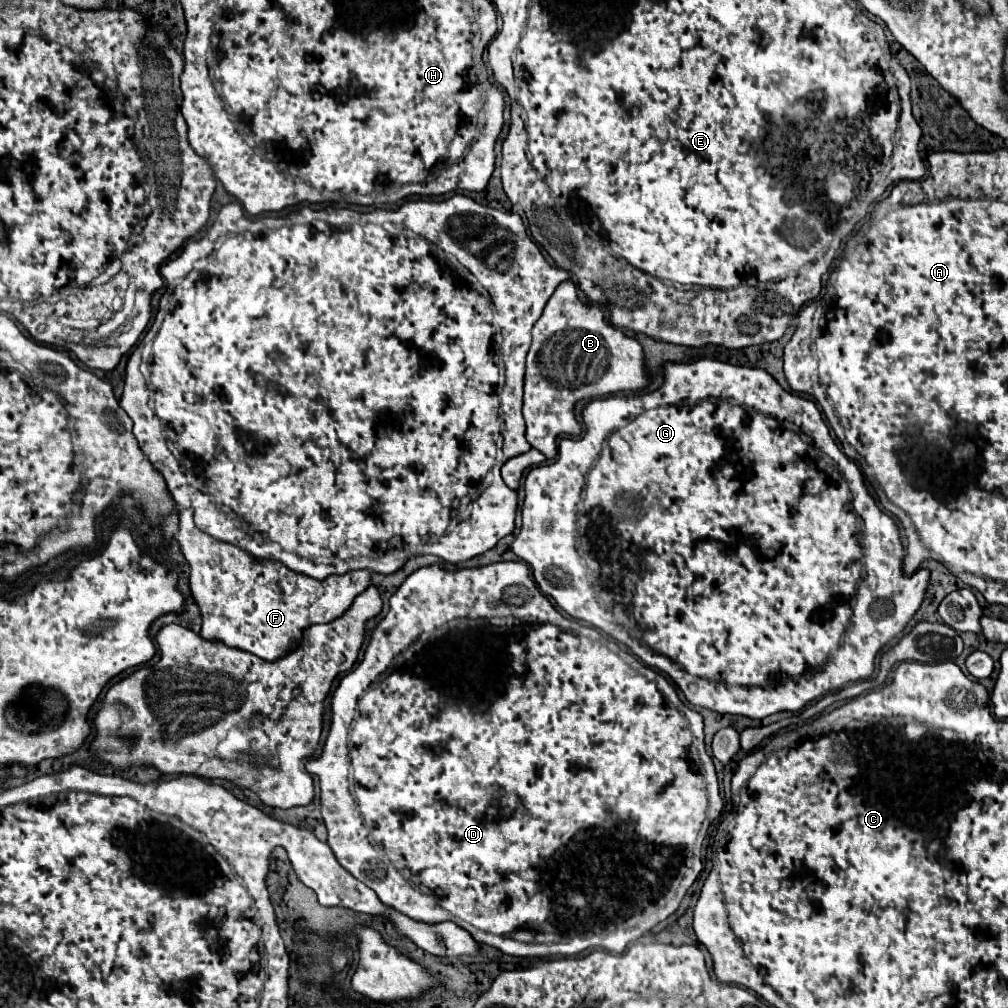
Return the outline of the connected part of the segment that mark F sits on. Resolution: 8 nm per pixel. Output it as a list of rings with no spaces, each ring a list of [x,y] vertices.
[[[184,508],[180,512],[178,542],[180,542],[180,550],[184,558],[190,564],[190,588],[202,612],[202,636],[206,640],[224,642],[224,646],[250,652],[266,662],[276,662],[282,658],[282,654],[292,652],[296,644],[300,644],[302,632],[308,626],[326,624],[326,622],[340,618],[352,606],[354,598],[372,584],[370,570],[354,570],[354,572],[346,572],[340,576],[330,576],[326,580],[314,580],[306,574],[292,572],[280,562],[260,560],[234,544],[220,542],[208,536],[206,532],[198,530],[192,520],[190,508]]]

